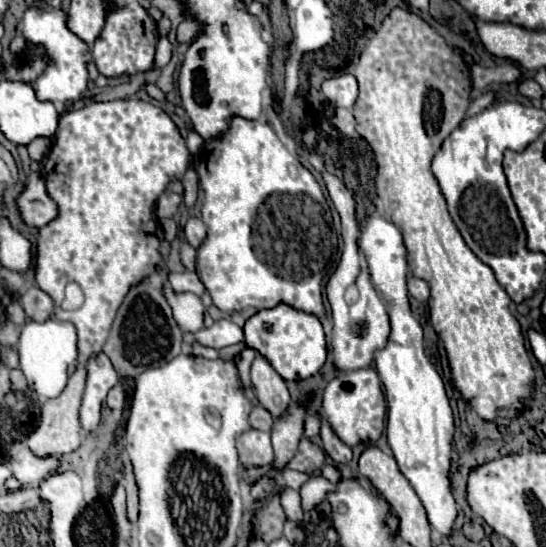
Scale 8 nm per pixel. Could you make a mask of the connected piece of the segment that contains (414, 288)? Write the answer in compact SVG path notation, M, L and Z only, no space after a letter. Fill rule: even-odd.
M409 277L407 279L407 291L409 291L409 295L413 295L421 303L425 303L429 299L429 285L419 277Z

